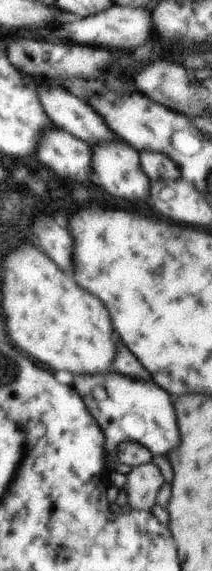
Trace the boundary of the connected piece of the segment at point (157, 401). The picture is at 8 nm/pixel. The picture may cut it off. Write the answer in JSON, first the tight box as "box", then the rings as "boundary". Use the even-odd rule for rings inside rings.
{"box":[71,374,180,465],"boundary":[[[102,374],[102,376],[78,376],[72,380],[71,385],[82,400],[86,402],[88,412],[98,420],[104,436],[106,436],[107,456],[110,464],[116,465],[118,460],[118,446],[122,442],[140,442],[150,448],[154,454],[166,456],[172,450],[180,446],[180,428],[178,428],[178,416],[174,408],[172,396],[162,390],[154,382],[142,382],[132,380],[122,374]],[[94,386],[102,386],[106,392],[104,398],[94,396]]]}

